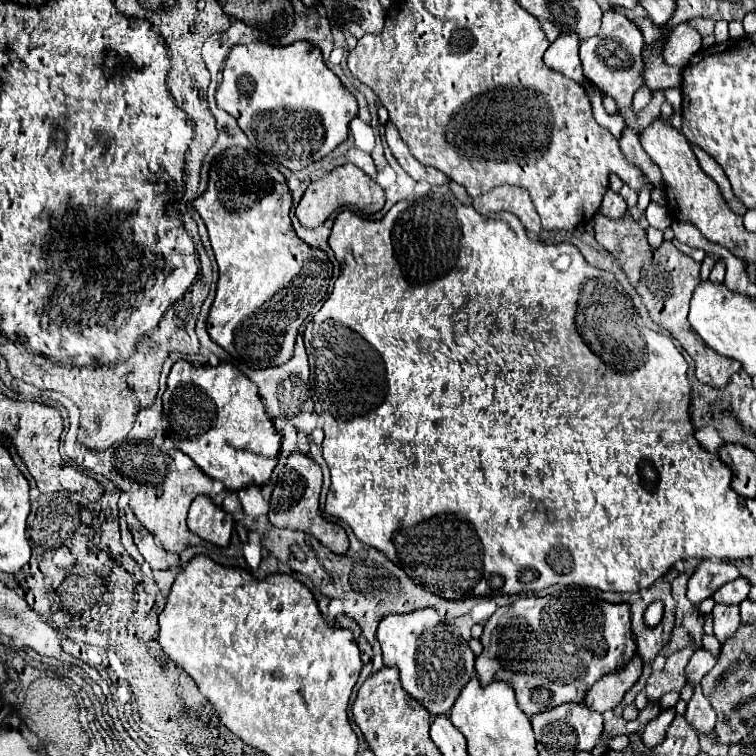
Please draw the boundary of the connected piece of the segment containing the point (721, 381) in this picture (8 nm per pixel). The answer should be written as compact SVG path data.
M630 212L624 214L624 218L620 220L612 220L604 214L596 214L594 230L596 230L598 244L602 244L618 260L630 284L642 296L642 302L648 308L650 318L658 326L666 328L672 334L672 338L676 338L682 344L682 348L694 358L696 378L702 384L724 388L730 376L742 368L742 364L738 360L732 360L714 352L710 346L702 342L702 338L688 324L688 306L690 306L692 290L696 288L696 284L700 284L700 264L690 256L682 254L672 242L664 240L660 248L652 248L646 240L646 230L640 228L640 224L632 218Z

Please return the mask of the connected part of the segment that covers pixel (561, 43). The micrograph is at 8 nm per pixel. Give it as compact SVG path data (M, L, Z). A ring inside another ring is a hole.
M560 34L546 50L544 64L552 70L564 74L566 78L576 80L578 84L584 84L584 74L578 58L578 46L580 40L576 34Z

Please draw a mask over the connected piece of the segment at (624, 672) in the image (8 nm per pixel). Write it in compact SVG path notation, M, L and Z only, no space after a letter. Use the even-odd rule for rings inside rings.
M634 654L634 658L622 670L600 678L588 690L584 704L588 704L588 708L596 712L606 712L606 710L616 708L622 702L624 692L636 684L640 674L642 674L642 662L640 662L640 656Z

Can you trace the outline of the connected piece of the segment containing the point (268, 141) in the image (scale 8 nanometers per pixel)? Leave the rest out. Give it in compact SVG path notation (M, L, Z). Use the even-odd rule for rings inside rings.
M260 40L236 44L224 64L222 82L216 90L216 104L220 110L232 114L238 120L238 126L260 152L264 162L282 164L290 170L302 170L310 164L310 160L316 162L330 154L348 138L348 124L358 114L356 98L324 64L320 48L312 46L310 42L296 42L290 46L272 46Z

